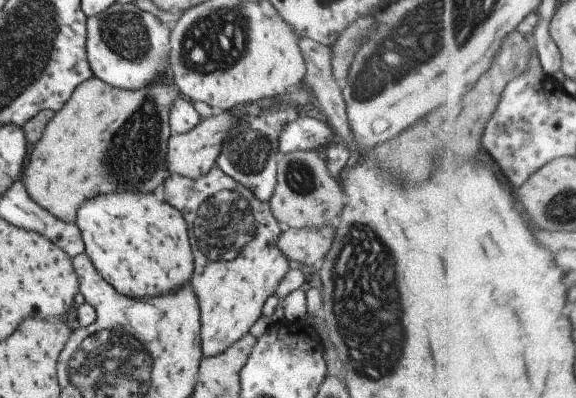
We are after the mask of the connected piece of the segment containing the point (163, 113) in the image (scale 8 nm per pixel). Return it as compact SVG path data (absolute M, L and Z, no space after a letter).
M170 71L169 76L161 76L152 86L141 90L121 90L95 76L82 81L29 148L19 179L29 197L54 218L74 223L78 207L95 195L124 191L152 192L169 174L165 167L166 143L171 134L168 115L173 102L179 97L181 95Z

